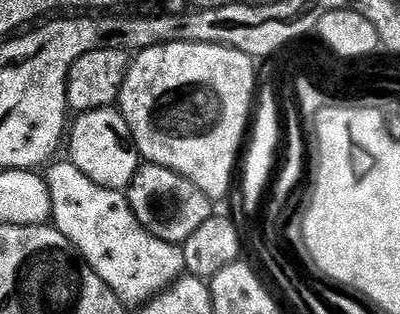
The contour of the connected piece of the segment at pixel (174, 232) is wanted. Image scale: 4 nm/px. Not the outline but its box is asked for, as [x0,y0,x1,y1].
[127,163,215,246]

